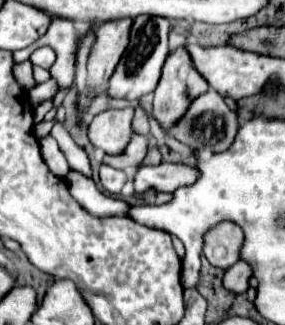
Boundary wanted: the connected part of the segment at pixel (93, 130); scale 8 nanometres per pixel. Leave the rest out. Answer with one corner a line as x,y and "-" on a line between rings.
110,109
92,119
88,125
88,137
94,147
108,155
118,155
130,143
134,109

